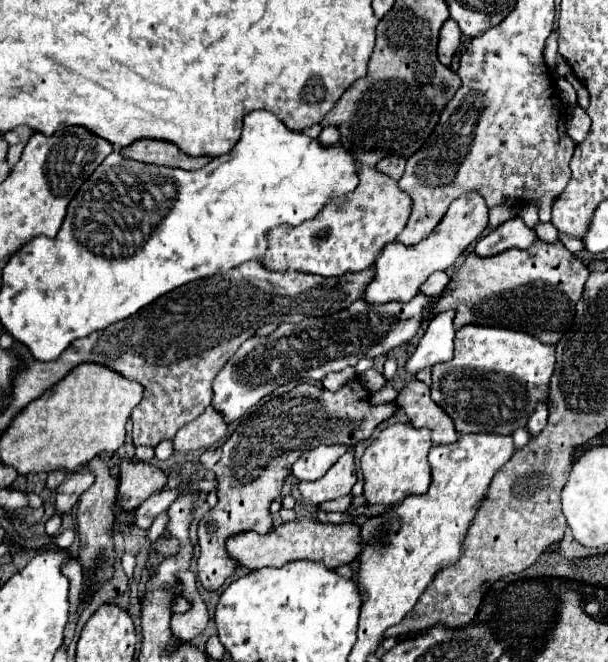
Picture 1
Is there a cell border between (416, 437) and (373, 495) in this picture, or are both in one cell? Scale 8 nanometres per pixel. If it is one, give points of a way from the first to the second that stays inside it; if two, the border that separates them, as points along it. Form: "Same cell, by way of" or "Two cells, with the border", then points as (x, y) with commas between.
Same cell, by way of (399, 459), (398, 473), (376, 487), (373, 492)

